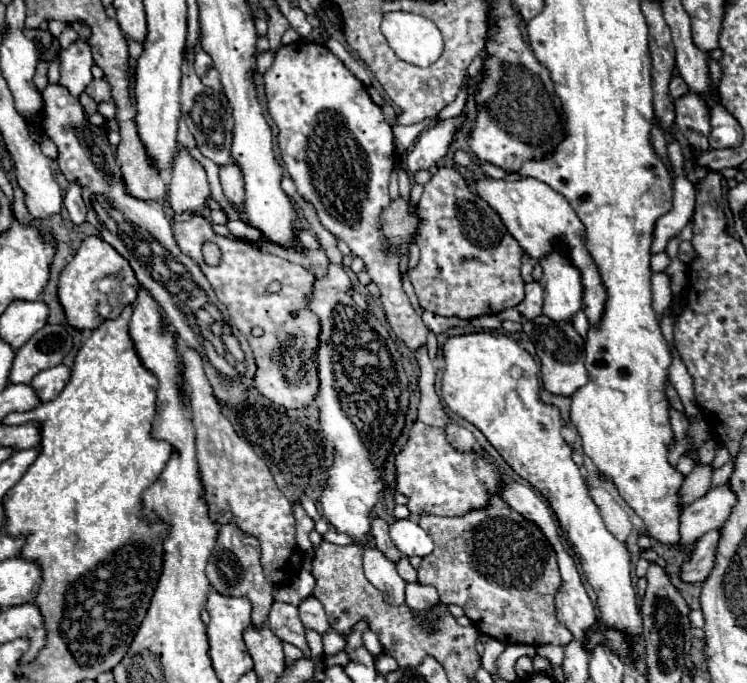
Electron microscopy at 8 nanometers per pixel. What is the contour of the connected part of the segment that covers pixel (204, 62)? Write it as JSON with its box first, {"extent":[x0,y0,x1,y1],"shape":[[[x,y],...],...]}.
{"extent":[194,50,212,76],"shape":[[[202,50],[202,52],[196,54],[196,62],[194,64],[196,64],[196,74],[204,76],[212,68],[212,58]]]}

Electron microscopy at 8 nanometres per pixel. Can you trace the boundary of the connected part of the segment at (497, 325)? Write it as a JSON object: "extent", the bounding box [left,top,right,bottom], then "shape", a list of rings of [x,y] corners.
{"extent":[470,316,502,330],"shape":[[[478,316],[470,324],[480,330],[500,330],[502,328],[502,322],[496,316]]]}

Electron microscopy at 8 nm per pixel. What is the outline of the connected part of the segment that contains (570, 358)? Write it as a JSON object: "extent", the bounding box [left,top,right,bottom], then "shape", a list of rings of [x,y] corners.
{"extent":[524,316,588,396],"shape":[[[538,316],[524,324],[524,332],[536,346],[536,354],[542,366],[542,384],[548,392],[558,396],[572,396],[588,382],[588,372],[584,368],[584,338],[574,330],[572,322],[556,322],[548,316]]]}

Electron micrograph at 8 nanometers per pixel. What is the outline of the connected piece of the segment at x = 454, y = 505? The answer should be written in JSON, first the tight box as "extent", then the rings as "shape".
{"extent":[396,420,500,516],"shape":[[[420,420],[414,422],[410,438],[404,450],[396,456],[396,488],[408,496],[408,510],[412,514],[436,514],[436,516],[464,516],[470,510],[484,508],[492,494],[498,492],[500,470],[478,454],[456,452],[442,428],[426,426]]]}

